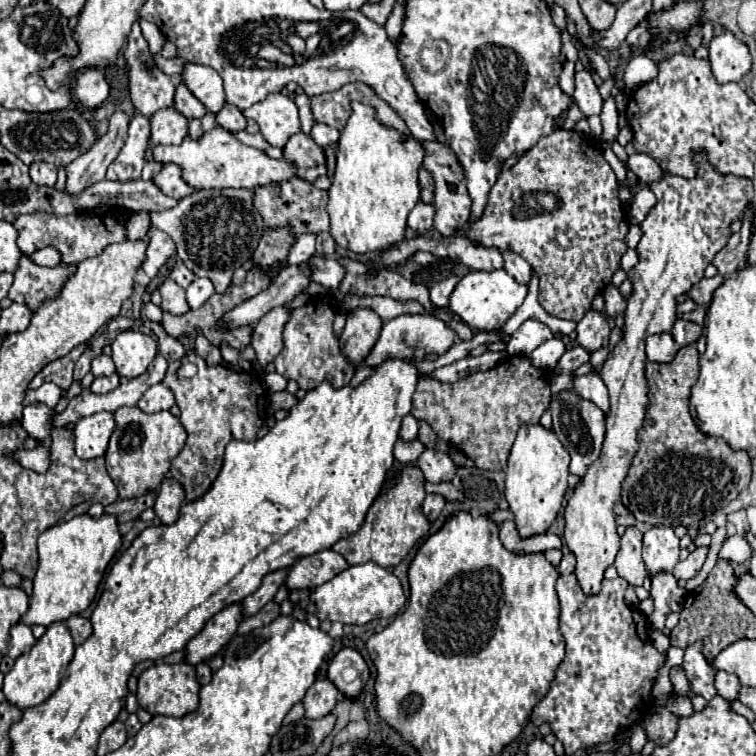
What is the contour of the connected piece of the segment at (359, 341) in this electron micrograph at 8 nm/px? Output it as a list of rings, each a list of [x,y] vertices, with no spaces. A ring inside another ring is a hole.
[[[355,308],[347,314],[347,324],[339,336],[343,354],[353,364],[365,360],[381,332],[381,318],[371,308]]]

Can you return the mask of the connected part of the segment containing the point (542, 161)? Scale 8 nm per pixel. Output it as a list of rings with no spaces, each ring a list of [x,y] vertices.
[[[557,128],[555,132],[551,132],[549,136],[543,136],[513,168],[505,170],[499,174],[497,182],[493,184],[491,192],[489,192],[489,202],[487,202],[487,208],[483,210],[483,216],[471,224],[471,228],[465,232],[471,240],[483,244],[483,246],[493,246],[497,250],[513,250],[517,254],[521,254],[529,264],[531,268],[535,270],[535,274],[539,276],[539,304],[555,318],[563,318],[563,320],[573,320],[573,322],[579,322],[585,312],[591,308],[593,304],[593,298],[605,288],[611,284],[611,276],[621,268],[621,256],[627,252],[627,244],[625,244],[625,236],[629,232],[629,224],[627,224],[627,218],[625,218],[625,206],[623,202],[619,200],[619,190],[617,190],[617,178],[615,178],[615,172],[611,170],[611,166],[607,164],[607,160],[603,158],[601,150],[599,150],[599,144],[581,136],[579,132],[575,130],[565,130],[565,128]]]

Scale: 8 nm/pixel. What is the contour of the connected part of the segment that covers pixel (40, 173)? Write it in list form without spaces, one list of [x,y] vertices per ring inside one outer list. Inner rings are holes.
[[[47,162],[31,164],[31,180],[39,186],[53,186],[57,180],[57,166]]]

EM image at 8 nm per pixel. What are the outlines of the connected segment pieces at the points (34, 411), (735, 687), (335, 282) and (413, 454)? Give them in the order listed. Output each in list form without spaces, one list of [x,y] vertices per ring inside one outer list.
[[[31,404],[23,408],[21,426],[35,440],[47,440],[53,428],[53,410],[45,404]]]
[[[717,672],[715,676],[715,688],[717,688],[717,694],[723,696],[725,700],[733,702],[737,700],[739,696],[739,690],[741,690],[741,682],[735,674],[727,674],[727,672]]]
[[[323,256],[319,258],[311,258],[309,260],[313,264],[313,282],[323,284],[325,288],[337,288],[345,276],[345,268],[337,262],[337,260],[327,260]]]
[[[397,440],[397,444],[395,444],[395,460],[403,462],[403,464],[417,462],[417,458],[421,456],[423,450],[425,450],[425,446],[419,440],[415,440],[415,444],[403,444],[403,440]]]

